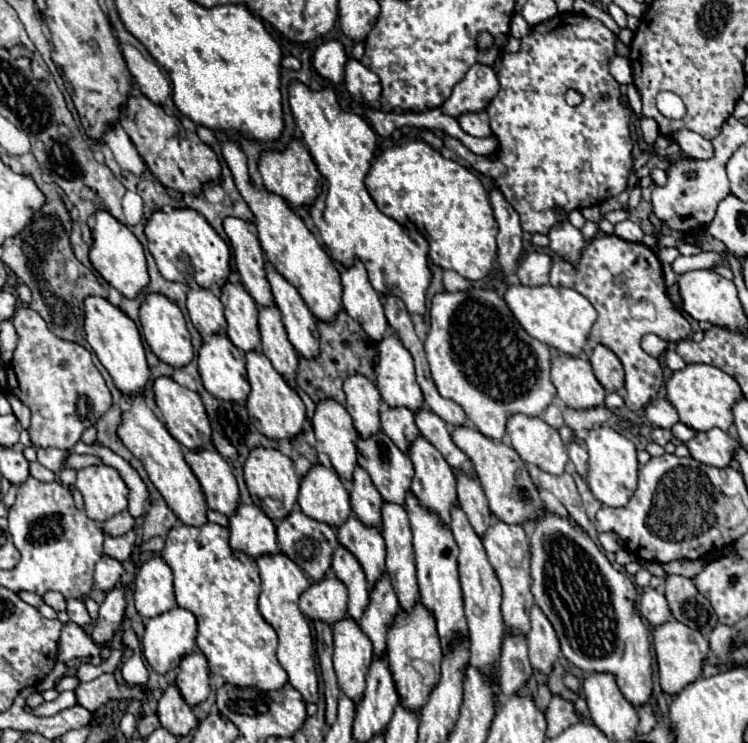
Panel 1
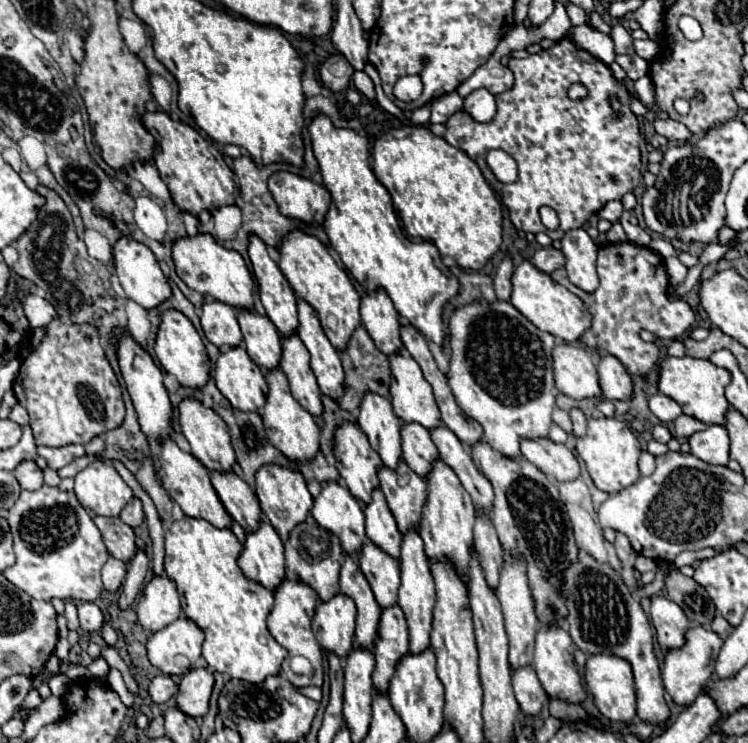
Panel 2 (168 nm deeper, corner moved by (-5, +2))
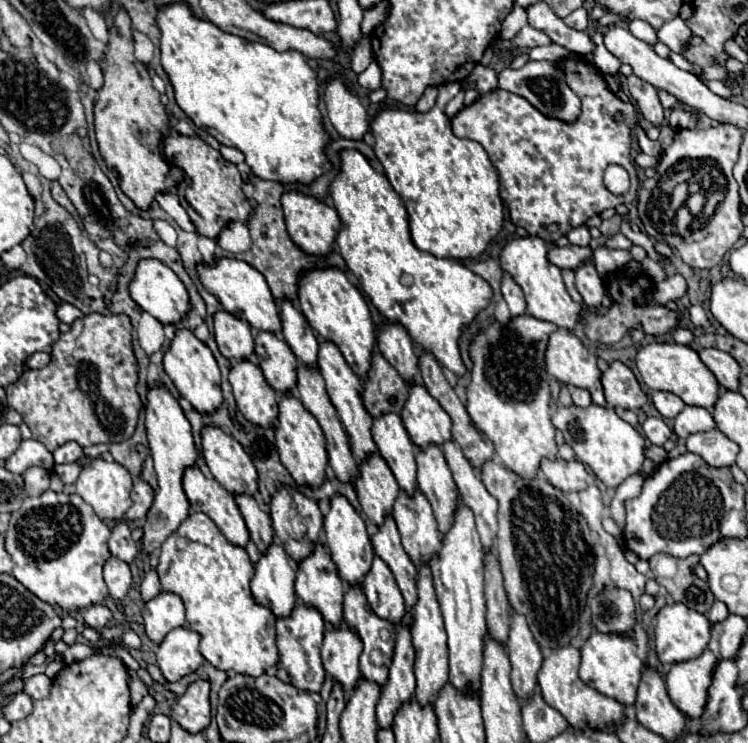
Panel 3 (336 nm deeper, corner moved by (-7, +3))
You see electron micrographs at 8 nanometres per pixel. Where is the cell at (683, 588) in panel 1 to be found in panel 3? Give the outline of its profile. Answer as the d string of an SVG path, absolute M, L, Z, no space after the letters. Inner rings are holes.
M660 553L650 559L650 567L656 575L656 581L662 587L666 587L666 591L672 595L674 601L684 603L698 613L710 611L714 603L714 595L708 583L694 575L692 559L676 559L676 557ZM666 565L672 567L672 571L666 573L664 569Z

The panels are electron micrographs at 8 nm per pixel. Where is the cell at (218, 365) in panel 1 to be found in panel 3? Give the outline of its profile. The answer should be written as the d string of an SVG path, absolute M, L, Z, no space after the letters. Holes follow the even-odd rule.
M238 361L228 375L240 413L254 425L272 425L278 413L276 391L266 383L262 369L250 361Z

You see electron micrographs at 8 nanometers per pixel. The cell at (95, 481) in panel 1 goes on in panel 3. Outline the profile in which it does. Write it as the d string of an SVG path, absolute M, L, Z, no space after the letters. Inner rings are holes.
M104 457L92 459L88 465L84 465L76 481L76 493L100 519L122 519L132 505L130 491L130 473L116 461L108 461Z

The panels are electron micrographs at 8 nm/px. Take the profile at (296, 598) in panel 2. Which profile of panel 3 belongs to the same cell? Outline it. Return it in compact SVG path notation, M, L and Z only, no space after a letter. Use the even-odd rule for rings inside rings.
M306 603L294 605L294 609L288 617L276 619L276 643L278 643L278 651L280 651L280 665L288 671L288 675L292 677L292 685L298 689L320 691L320 687L324 683L326 671L324 671L322 659L320 659L320 641L322 641L324 625L326 623L324 623L320 611Z

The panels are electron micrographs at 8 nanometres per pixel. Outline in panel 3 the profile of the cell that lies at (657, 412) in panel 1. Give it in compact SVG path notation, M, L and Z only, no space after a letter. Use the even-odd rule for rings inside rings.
M654 391L652 393L652 403L658 409L658 413L662 417L668 417L668 419L674 419L686 407L686 403L678 395L664 393L664 391Z

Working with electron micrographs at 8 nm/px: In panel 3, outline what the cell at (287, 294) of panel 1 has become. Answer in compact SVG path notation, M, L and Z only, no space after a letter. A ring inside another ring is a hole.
M322 339L320 345L318 345L318 367L320 367L320 373L326 381L326 391L328 391L328 397L332 401L332 405L336 407L338 411L338 417L342 421L342 425L346 427L348 435L350 435L350 443L352 443L352 451L358 459L364 459L368 453L374 453L376 451L376 445L372 441L372 435L370 435L370 425L372 425L372 417L368 417L362 401L360 401L360 393L362 393L362 381L358 379L358 375L348 367L348 363L344 361L340 349L332 343L332 341L326 341Z

